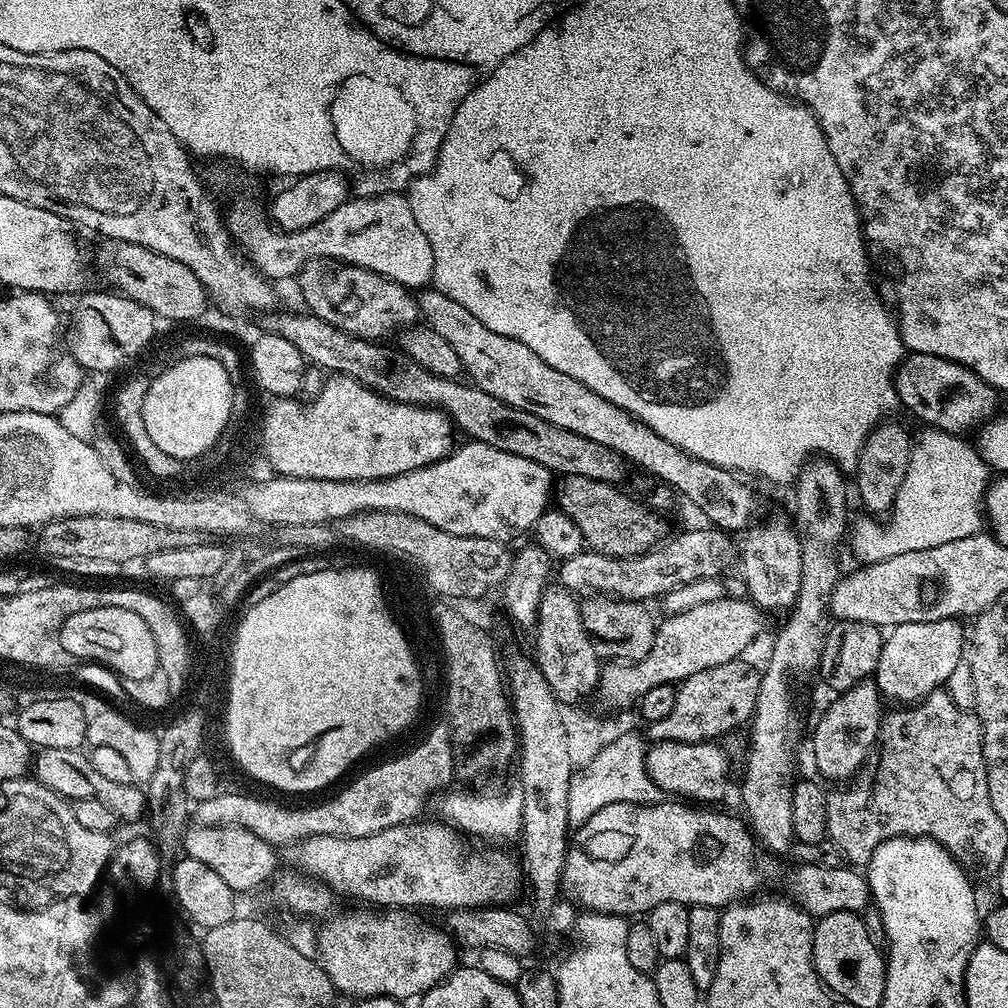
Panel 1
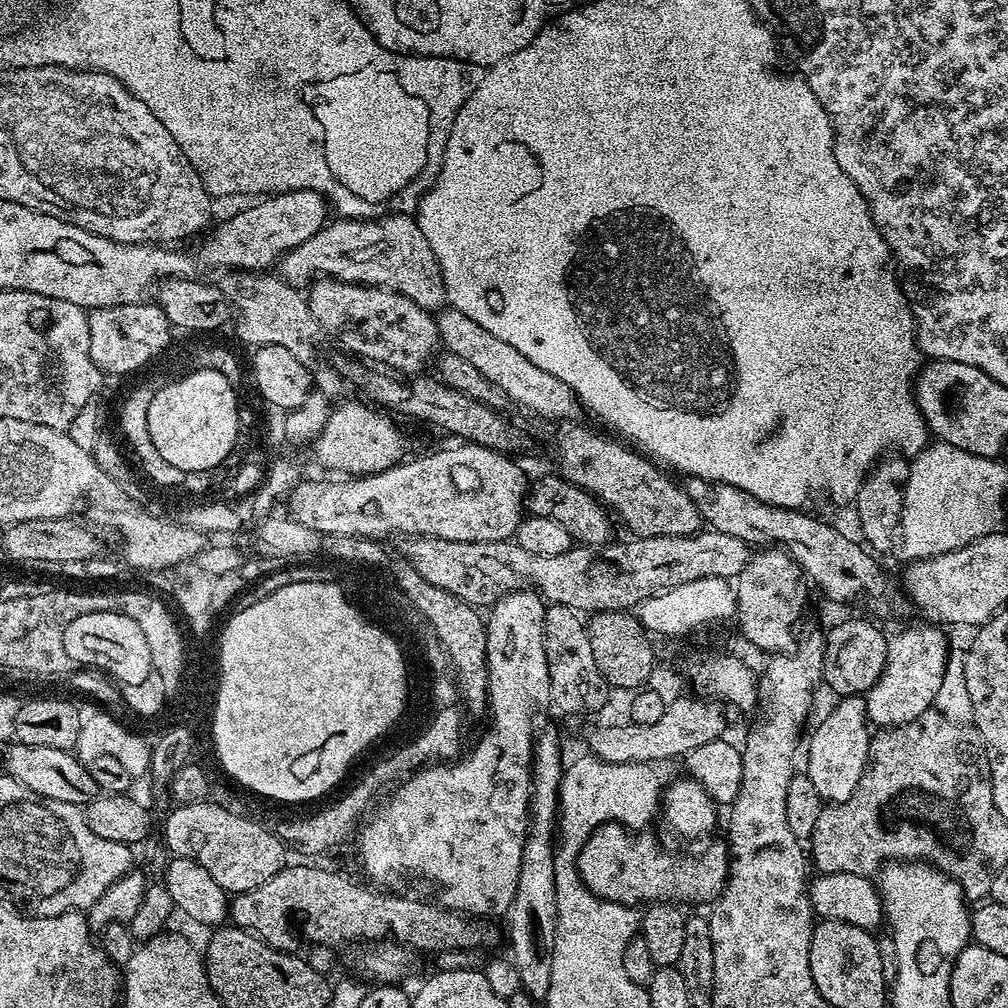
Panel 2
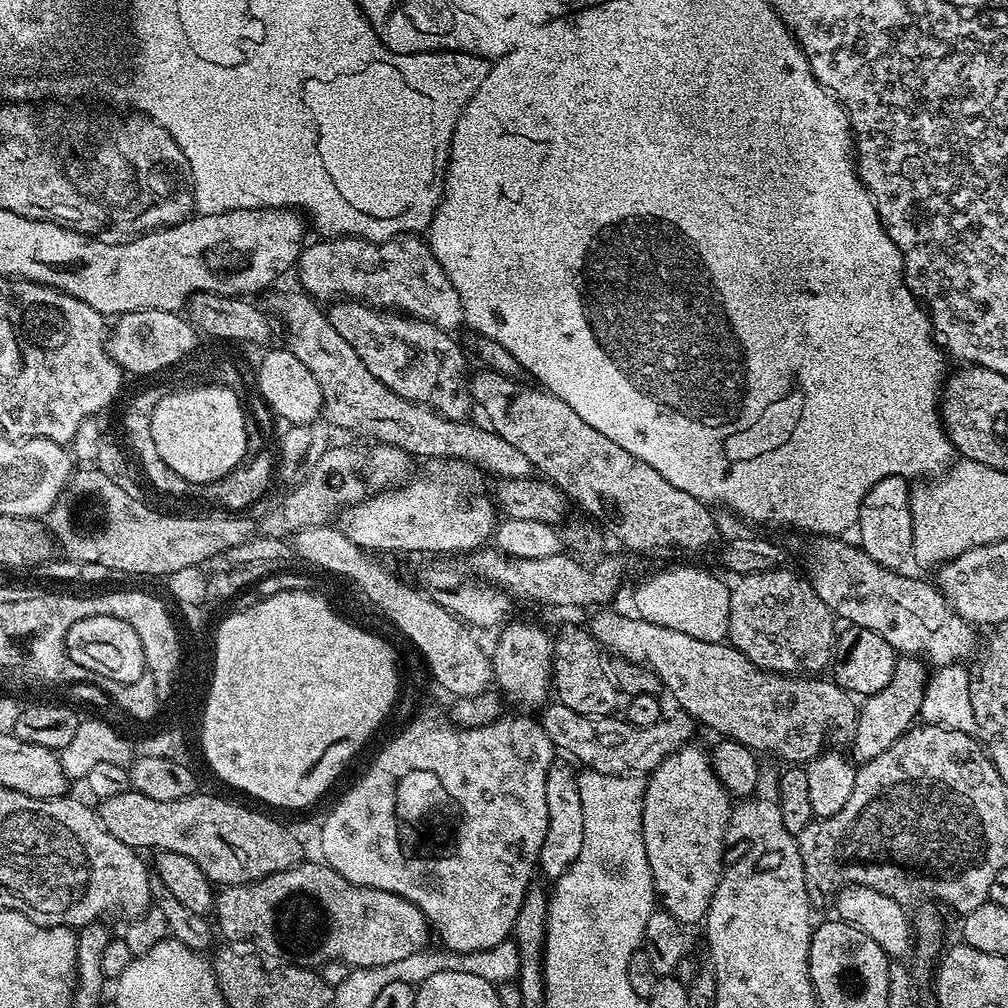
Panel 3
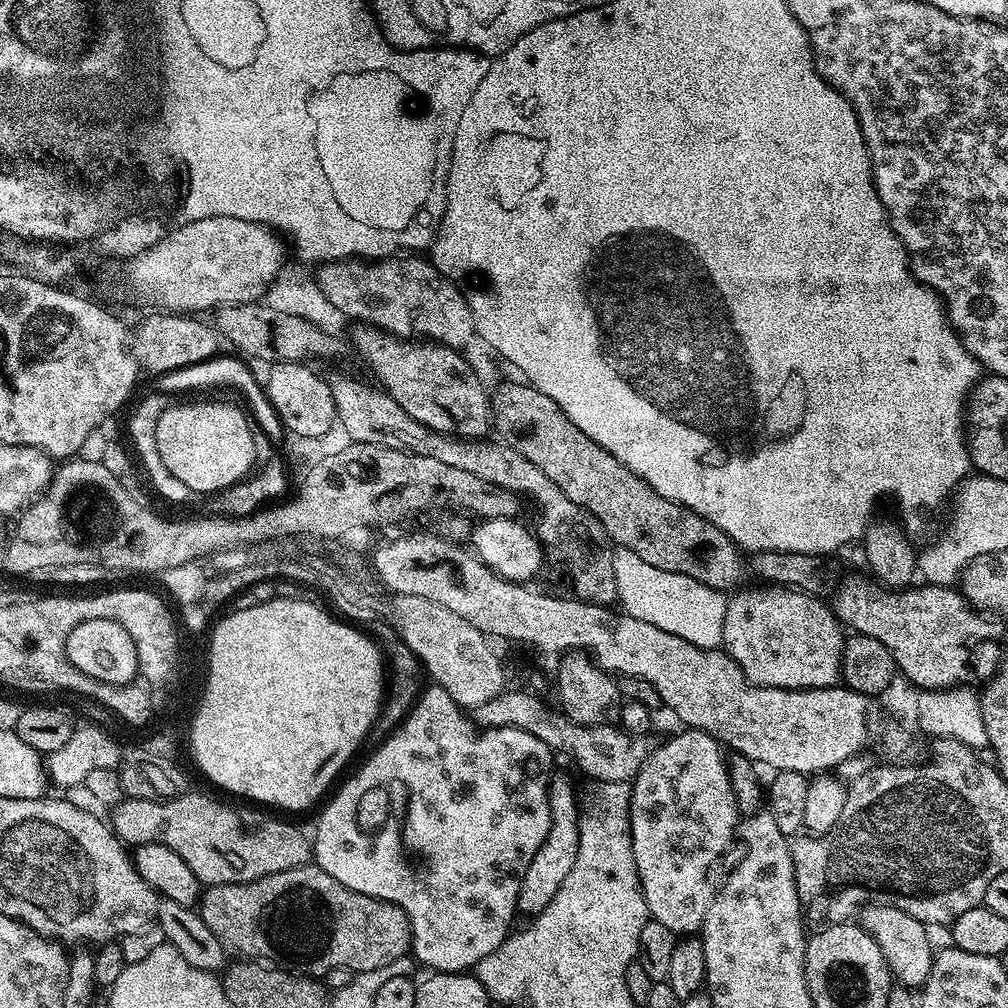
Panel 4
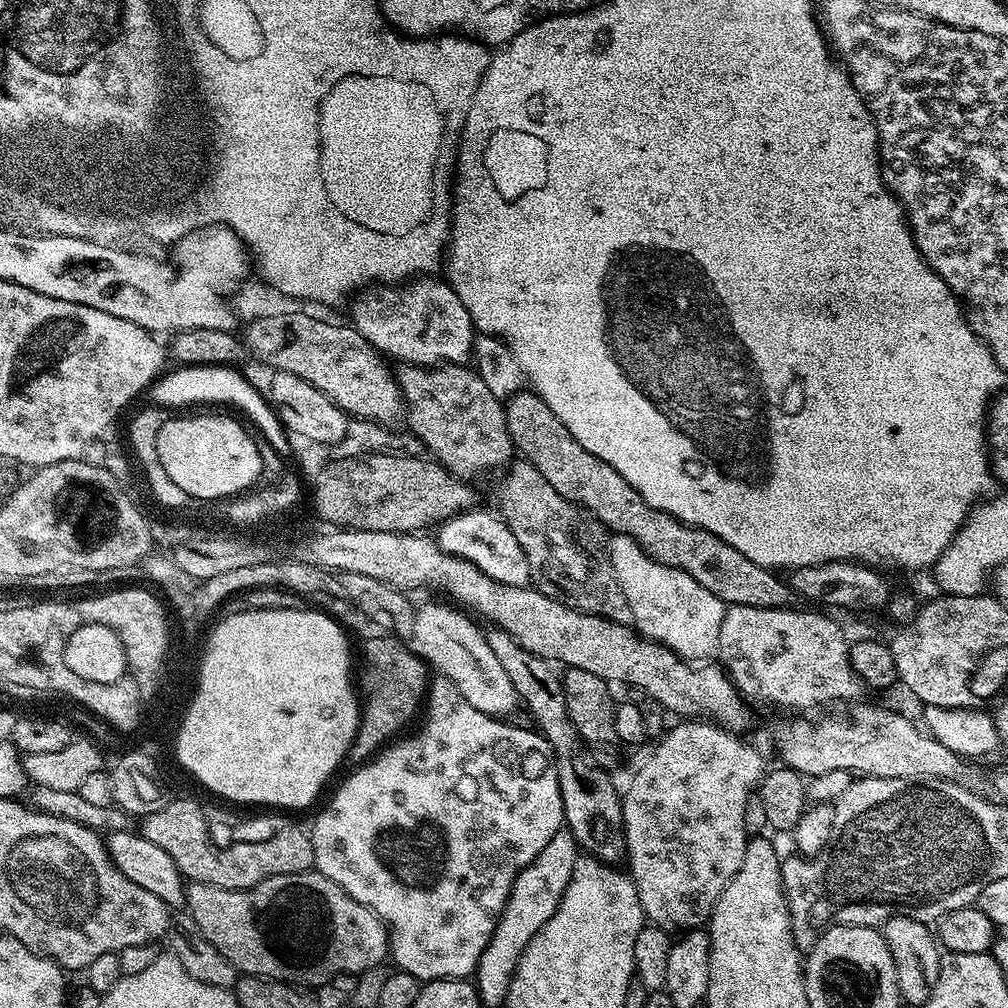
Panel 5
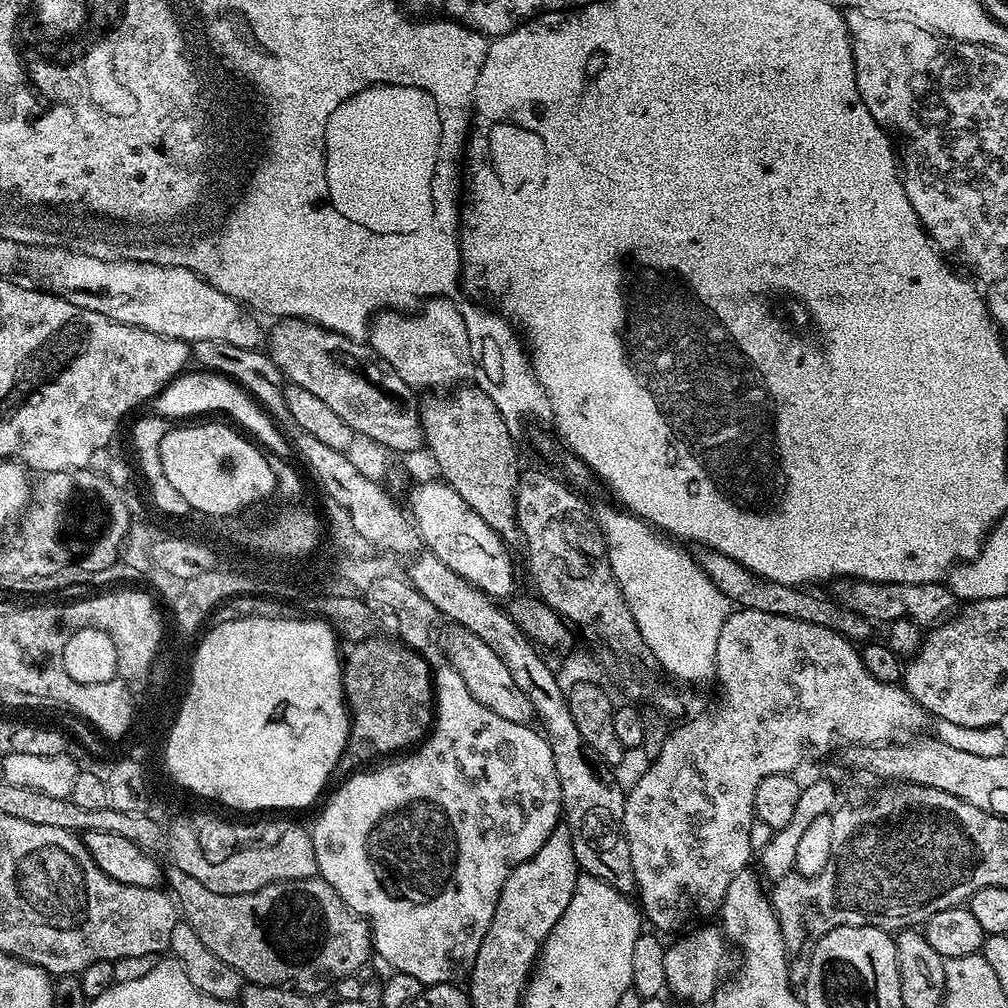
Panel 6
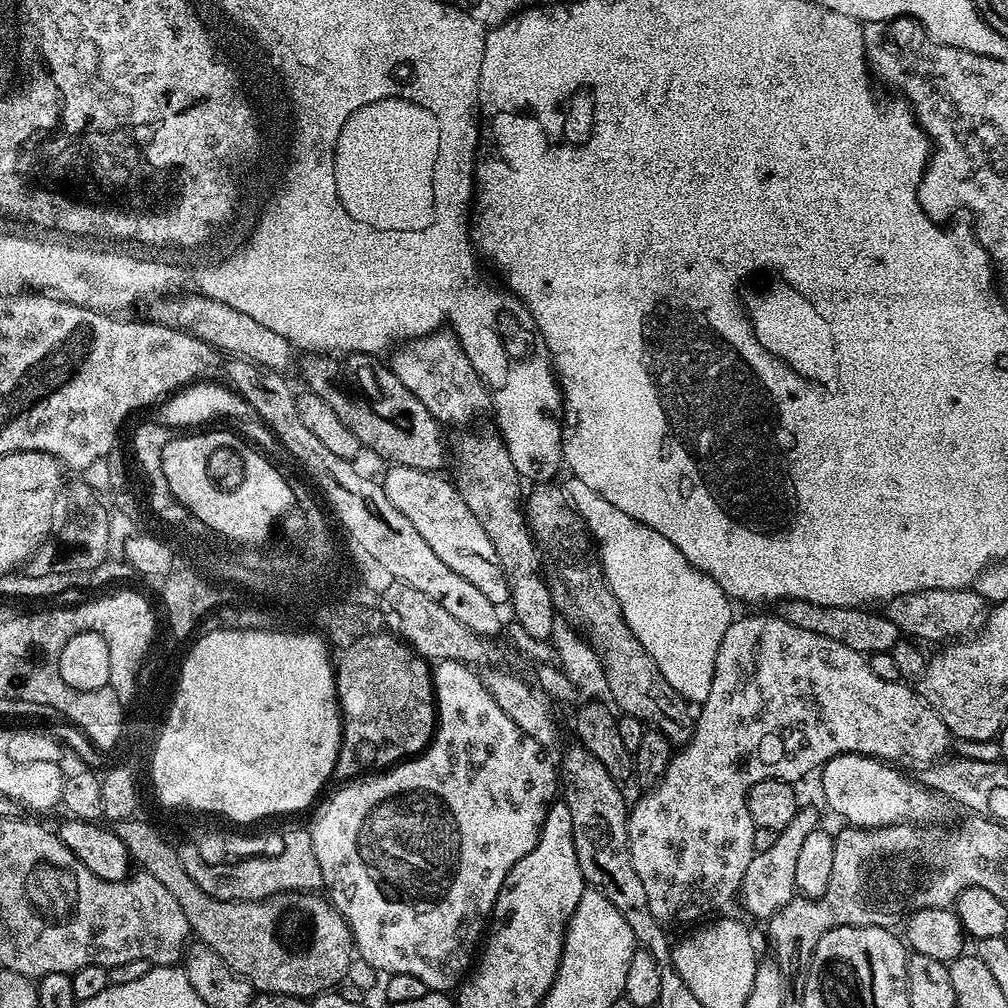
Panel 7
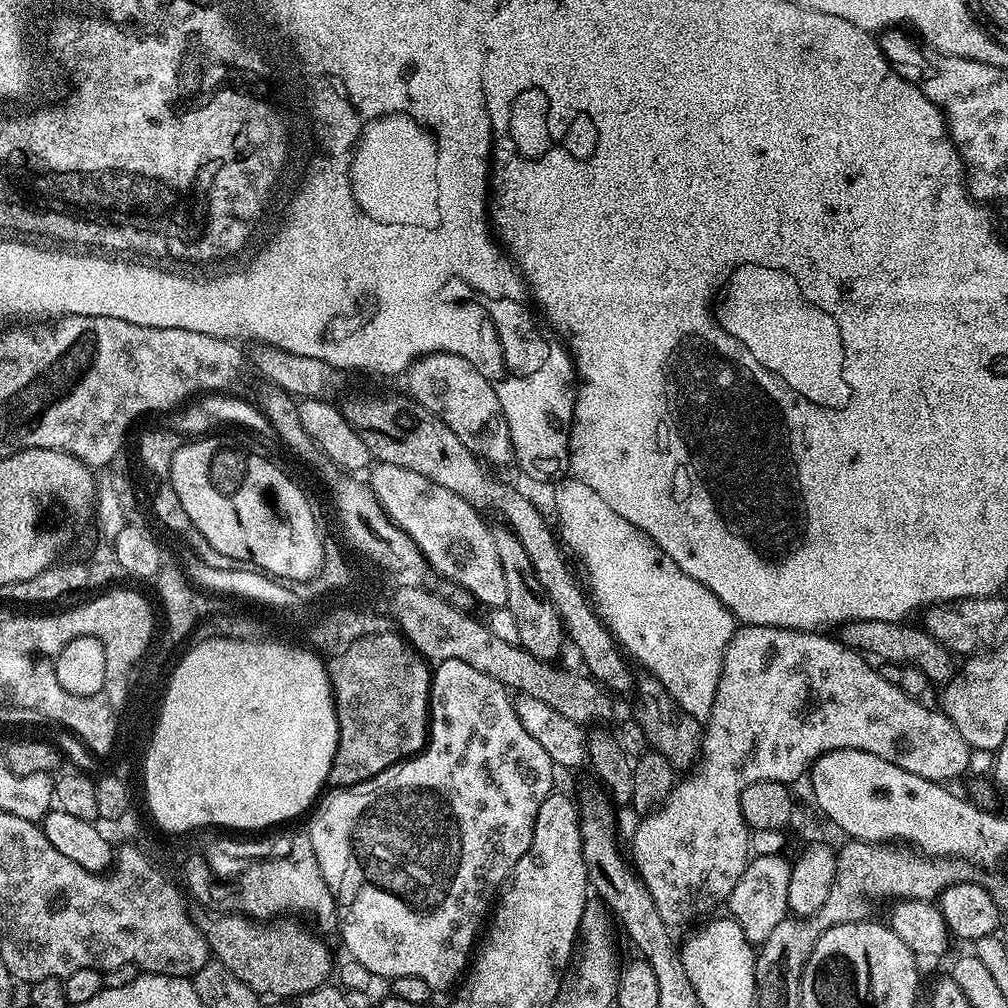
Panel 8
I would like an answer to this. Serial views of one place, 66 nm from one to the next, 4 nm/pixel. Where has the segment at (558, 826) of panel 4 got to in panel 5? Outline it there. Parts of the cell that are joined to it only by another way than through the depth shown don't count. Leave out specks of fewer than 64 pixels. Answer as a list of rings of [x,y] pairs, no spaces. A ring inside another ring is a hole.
[[[561,830],[542,846],[542,854],[530,862],[518,874],[514,886],[510,890],[510,898],[502,910],[500,920],[496,924],[494,934],[480,955],[480,964],[474,973],[474,983],[481,1001],[485,1005],[503,1005],[508,998],[508,987],[516,972],[518,962],[534,934],[550,922],[554,910],[558,910],[558,902],[562,902],[562,894],[566,894],[566,886],[576,869],[578,845],[572,833]]]

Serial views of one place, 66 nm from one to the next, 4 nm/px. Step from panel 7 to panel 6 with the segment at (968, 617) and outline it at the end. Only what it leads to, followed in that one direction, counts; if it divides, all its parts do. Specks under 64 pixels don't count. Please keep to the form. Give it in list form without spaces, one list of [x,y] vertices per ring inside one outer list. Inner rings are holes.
[[[837,578],[831,581],[835,599],[846,610],[854,610],[862,618],[887,626],[896,619],[909,619],[920,629],[931,630],[949,615],[948,611],[958,604],[947,583],[935,584],[875,584],[873,580]]]

